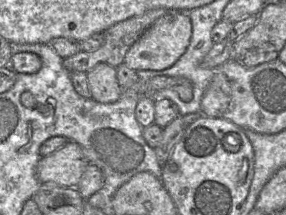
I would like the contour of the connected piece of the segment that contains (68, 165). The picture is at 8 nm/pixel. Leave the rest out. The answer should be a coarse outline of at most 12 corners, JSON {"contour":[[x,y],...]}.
{"contour":[[69,141],[41,157],[41,184],[77,187],[89,165]]}

